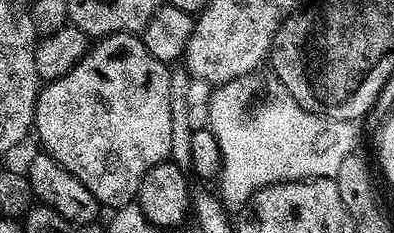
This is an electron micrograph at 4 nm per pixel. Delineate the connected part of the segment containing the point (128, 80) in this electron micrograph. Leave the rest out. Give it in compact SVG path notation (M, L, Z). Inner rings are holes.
M109 34L95 41L86 56L71 70L39 89L34 105L33 129L38 130L41 149L68 168L103 207L121 208L138 197L140 180L148 168L167 161L172 148L172 104L170 70L167 63L156 60L144 48L137 34Z

